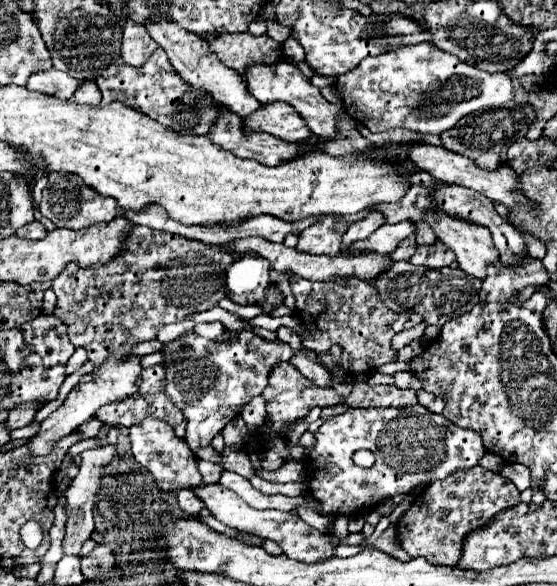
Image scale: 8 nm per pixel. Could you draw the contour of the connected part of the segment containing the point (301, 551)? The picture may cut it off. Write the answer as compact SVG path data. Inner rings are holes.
M211 484L211 486L199 486L193 490L195 496L205 504L205 508L215 516L219 522L223 522L229 528L235 528L239 532L249 532L265 540L273 540L281 546L285 556L291 556L293 560L313 564L313 562L323 562L335 556L335 544L331 542L331 534L323 534L309 524L305 524L297 514L293 512L281 512L281 510L257 510L251 508L247 502L243 502L233 490L221 486L221 484Z

